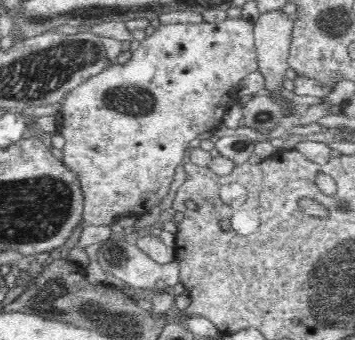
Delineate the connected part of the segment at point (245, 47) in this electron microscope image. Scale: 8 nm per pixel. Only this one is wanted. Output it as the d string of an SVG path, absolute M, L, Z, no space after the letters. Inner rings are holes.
M225 19L221 23L201 23L191 24L183 21L175 23L155 24L155 32L150 37L145 37L143 41L134 44L131 57L125 63L113 63L103 67L99 73L91 75L89 79L80 85L75 85L67 91L63 97L63 107L57 111L57 133L63 135L63 145L59 153L59 163L76 179L81 194L82 204L80 220L85 225L111 225L113 219L120 215L139 214L143 211L149 212L154 206L169 193L169 187L175 179L175 168L187 155L195 137L203 131L211 130L221 123L222 113L228 106L230 99L239 86L240 82L251 72L255 71L255 60L253 50L253 28L250 24L245 24L237 19Z

